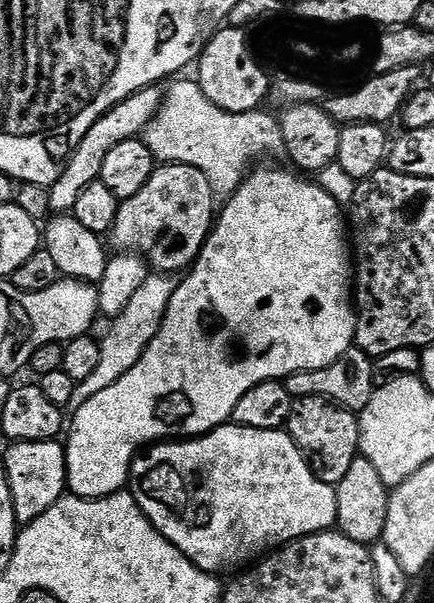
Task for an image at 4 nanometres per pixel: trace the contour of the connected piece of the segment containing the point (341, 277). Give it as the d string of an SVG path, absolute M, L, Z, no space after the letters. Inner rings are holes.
M272 167L276 169L253 168L234 196L223 202L221 211L215 218L212 232L209 233L202 251L197 255L187 270L185 281L177 284L174 295L170 299L170 307L164 316L158 335L146 347L142 359L118 379L118 383L110 383L106 391L98 391L94 399L86 399L82 407L74 410L70 417L70 428L67 430L66 456L68 459L67 488L77 497L108 497L119 493L128 485L128 472L132 459L141 447L159 443L169 439L187 439L198 437L217 429L231 418L234 407L250 387L263 381L280 381L293 377L296 373L318 371L322 367L330 367L334 359L338 359L345 351L353 348L356 339L356 310L354 308L354 281L350 276L350 249L346 242L350 233L346 228L345 210L315 180L305 179L299 172L291 168ZM276 193L292 193L292 201L276 201Z

